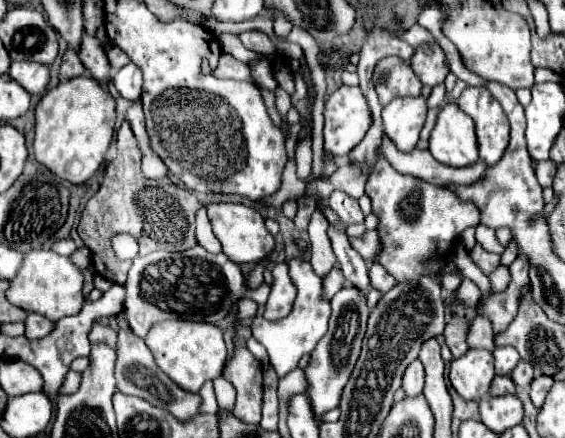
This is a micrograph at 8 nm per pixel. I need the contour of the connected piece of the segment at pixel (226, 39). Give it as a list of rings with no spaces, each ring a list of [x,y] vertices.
[[[222,33],[222,35],[220,35],[220,45],[222,45],[222,51],[224,51],[224,53],[230,53],[230,55],[234,55],[236,59],[246,61],[246,63],[260,57],[258,53],[250,53],[250,49],[242,47],[240,37],[238,37],[238,35],[232,35],[232,33]]]

